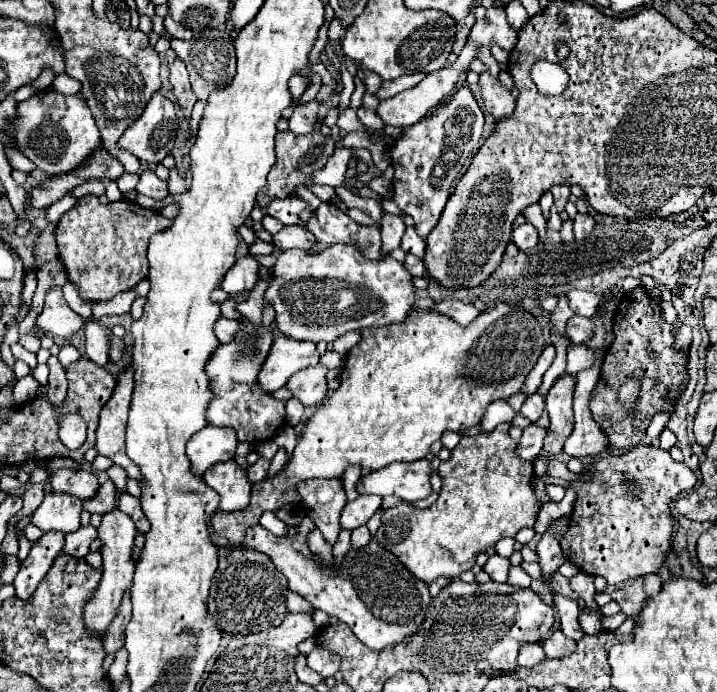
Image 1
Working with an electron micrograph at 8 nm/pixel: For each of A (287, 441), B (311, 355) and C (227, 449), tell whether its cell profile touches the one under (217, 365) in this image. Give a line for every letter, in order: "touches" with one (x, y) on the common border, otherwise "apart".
A: touches (277, 430)
B: touches (261, 366)
C: touches (227, 426)

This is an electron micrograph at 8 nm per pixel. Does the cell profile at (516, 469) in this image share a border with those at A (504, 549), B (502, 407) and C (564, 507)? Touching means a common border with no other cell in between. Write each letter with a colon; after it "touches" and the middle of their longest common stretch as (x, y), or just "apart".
A: touches (500, 539)
B: touches (497, 425)
C: touches (536, 515)

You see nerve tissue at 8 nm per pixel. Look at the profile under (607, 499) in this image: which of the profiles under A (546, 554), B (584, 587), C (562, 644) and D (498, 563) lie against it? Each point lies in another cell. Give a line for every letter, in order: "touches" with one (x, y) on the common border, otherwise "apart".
A: touches (561, 539)
B: touches (587, 573)
C: apart
D: apart

